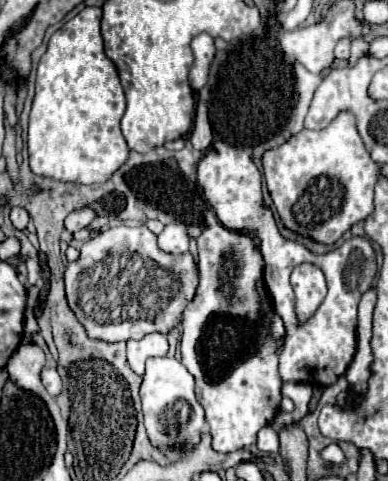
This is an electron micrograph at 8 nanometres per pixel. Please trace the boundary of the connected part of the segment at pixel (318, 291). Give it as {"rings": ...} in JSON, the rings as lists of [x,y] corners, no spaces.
{"rings":[[[302,264],[302,270],[292,272],[292,282],[294,282],[294,292],[296,292],[298,318],[306,320],[310,318],[310,314],[314,314],[314,310],[326,296],[324,274],[314,264]]]}

